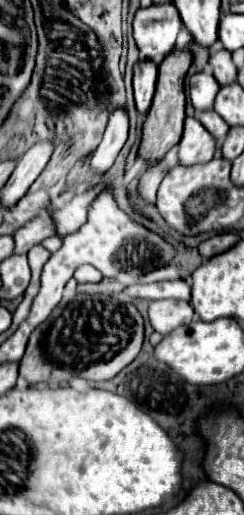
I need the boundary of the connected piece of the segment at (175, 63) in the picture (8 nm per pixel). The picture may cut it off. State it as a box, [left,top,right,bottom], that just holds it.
[139,47,193,163]

